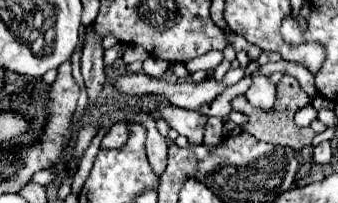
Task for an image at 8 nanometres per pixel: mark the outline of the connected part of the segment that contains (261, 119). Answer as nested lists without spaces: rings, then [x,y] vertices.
[[[284,75],[279,83],[277,83],[277,101],[275,101],[273,109],[269,109],[269,111],[263,111],[263,109],[253,107],[253,105],[245,99],[245,95],[239,95],[239,97],[235,97],[235,99],[231,101],[231,105],[233,105],[235,111],[247,115],[247,123],[245,123],[243,131],[255,135],[255,139],[259,139],[259,141],[275,143],[275,145],[281,145],[281,147],[291,147],[293,151],[299,151],[299,149],[303,149],[305,145],[311,145],[311,141],[313,141],[313,137],[315,137],[315,131],[313,131],[311,127],[299,127],[299,125],[295,125],[295,121],[293,121],[295,111],[297,111],[299,107],[307,105],[307,103],[311,103],[311,99],[309,99],[307,93],[299,87],[297,80],[289,75]]]

